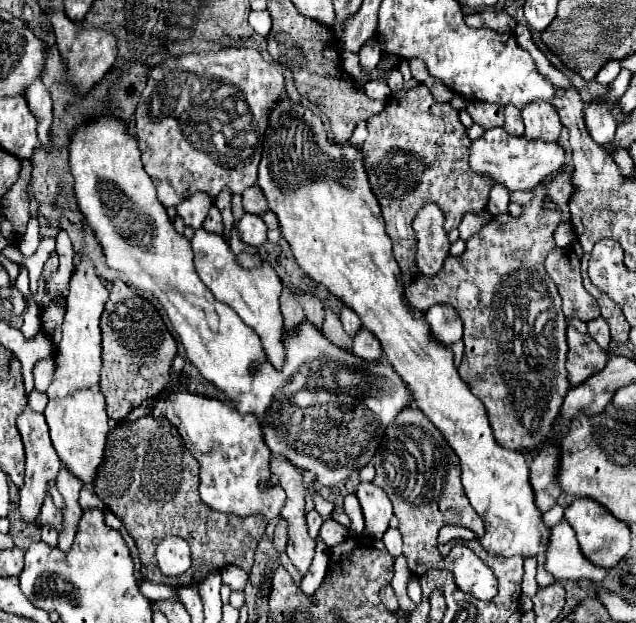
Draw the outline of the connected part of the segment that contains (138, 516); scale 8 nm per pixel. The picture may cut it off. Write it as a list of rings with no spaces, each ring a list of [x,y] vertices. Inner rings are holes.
[[[143,417],[111,429],[107,437],[107,457],[99,469],[95,493],[135,539],[143,563],[141,573],[147,581],[185,587],[201,583],[209,571],[227,565],[239,565],[245,571],[251,569],[255,547],[265,533],[263,521],[259,521],[259,517],[235,517],[207,509],[207,505],[199,501],[197,487],[199,463],[169,421]],[[171,535],[183,537],[191,547],[191,569],[179,577],[163,575],[155,561],[157,545],[163,537]]]

